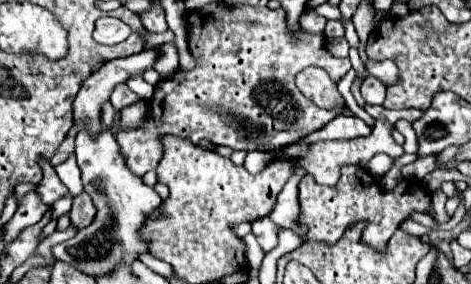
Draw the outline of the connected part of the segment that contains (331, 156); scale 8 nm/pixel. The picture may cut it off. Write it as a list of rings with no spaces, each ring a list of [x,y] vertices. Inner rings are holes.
[[[377,121],[377,127],[373,129],[373,133],[369,137],[357,137],[357,139],[349,139],[349,141],[319,141],[313,143],[307,157],[299,159],[299,163],[305,167],[307,173],[313,173],[319,185],[334,186],[341,175],[341,167],[350,164],[356,164],[365,167],[375,153],[387,153],[387,155],[403,155],[403,147],[397,145],[391,137],[395,125],[393,123],[385,123]],[[381,125],[381,127],[379,127]]]

